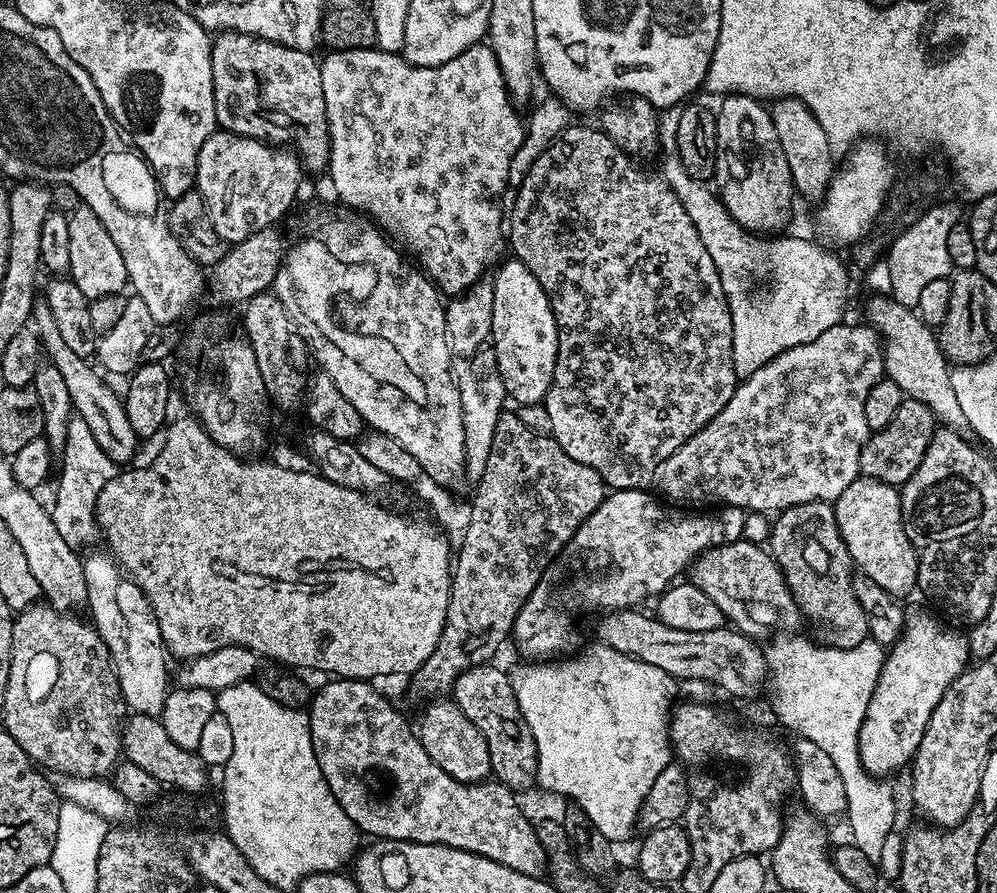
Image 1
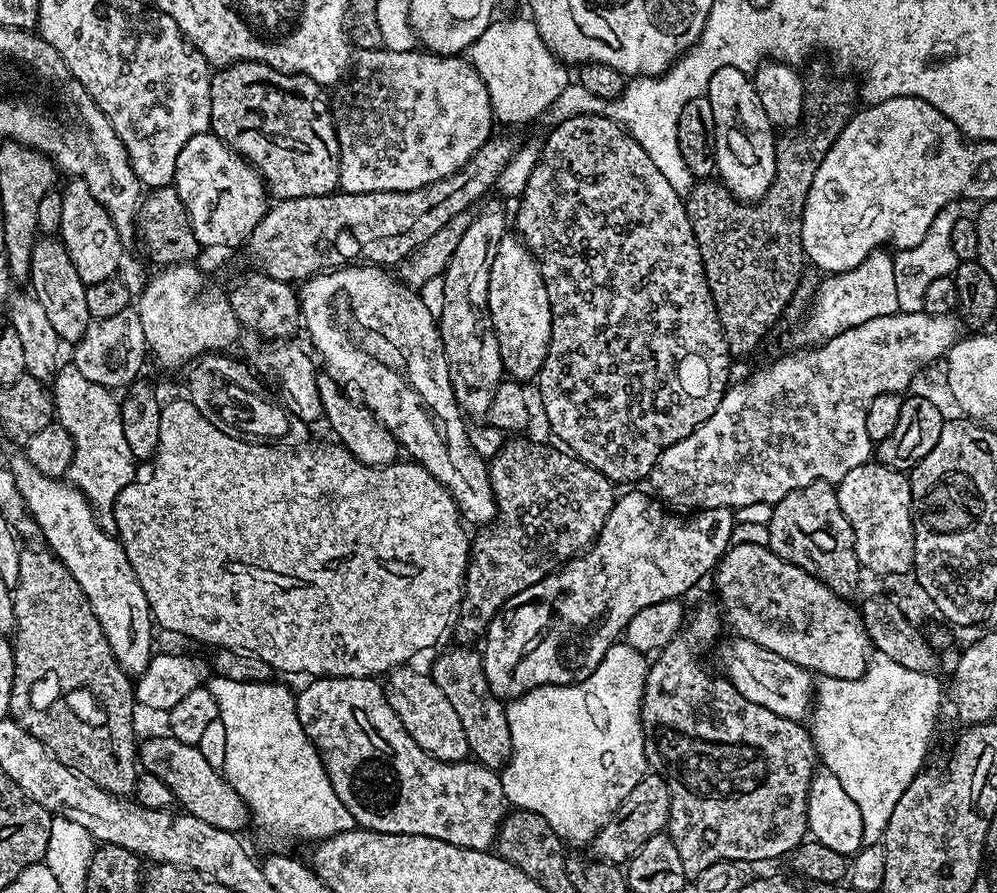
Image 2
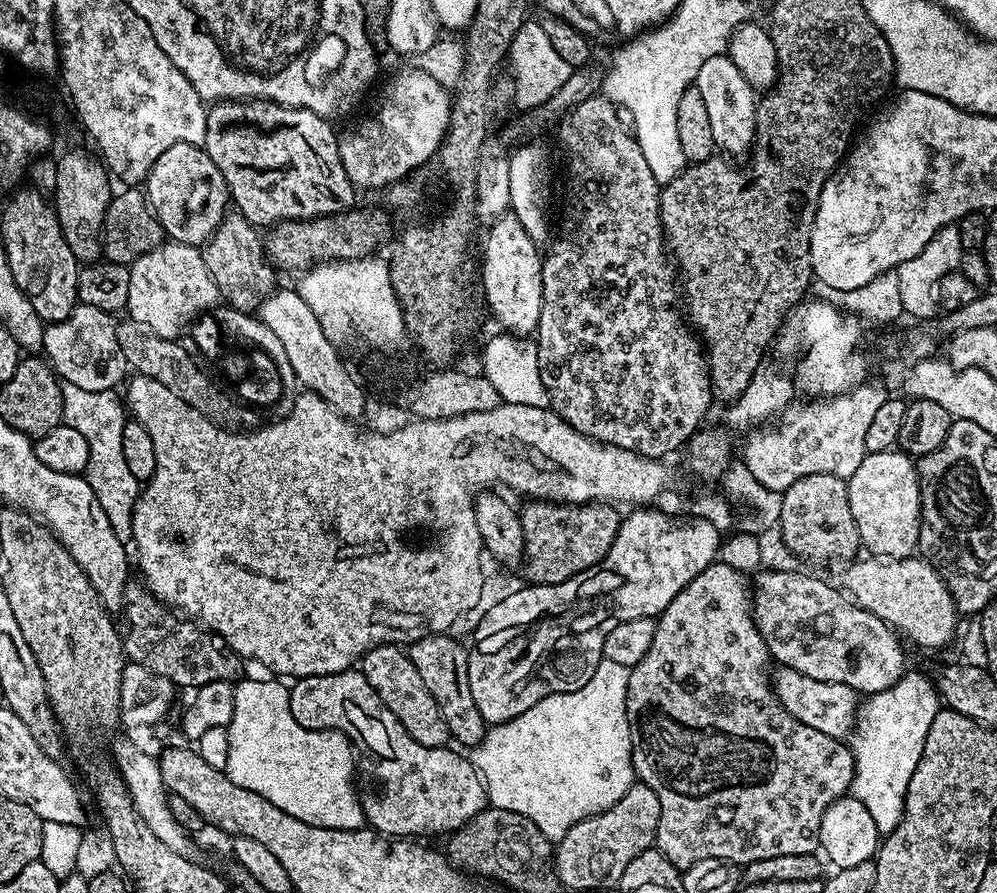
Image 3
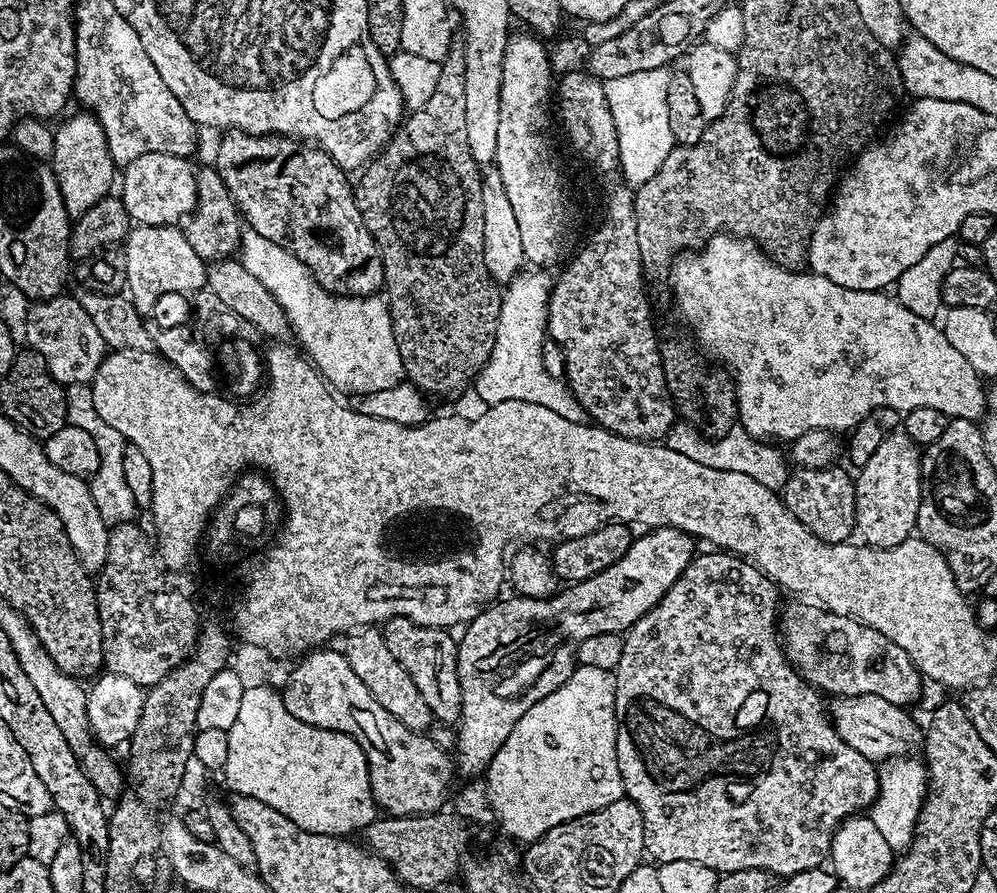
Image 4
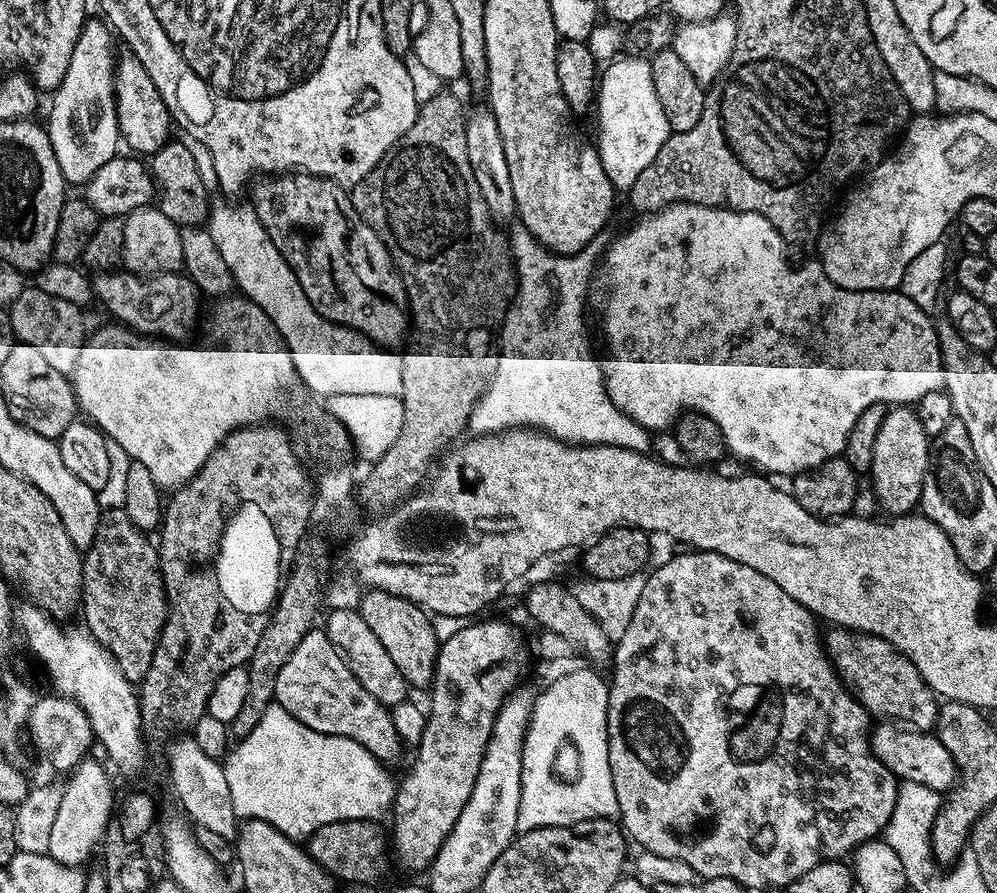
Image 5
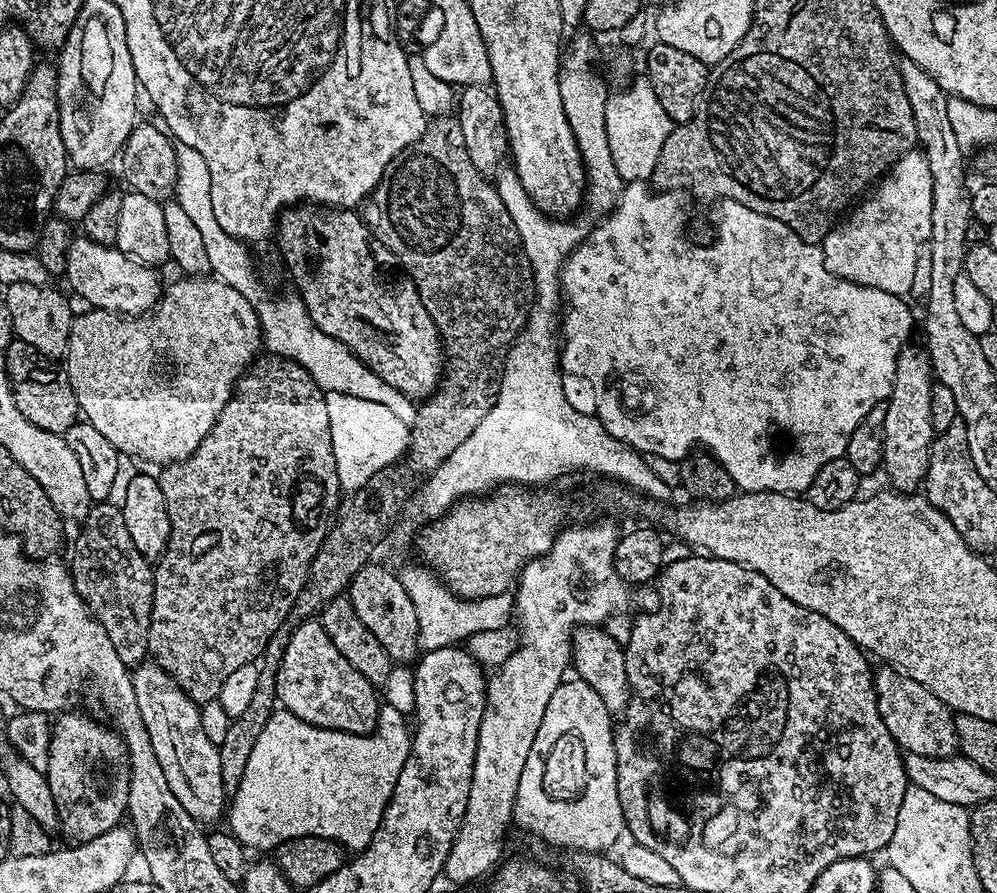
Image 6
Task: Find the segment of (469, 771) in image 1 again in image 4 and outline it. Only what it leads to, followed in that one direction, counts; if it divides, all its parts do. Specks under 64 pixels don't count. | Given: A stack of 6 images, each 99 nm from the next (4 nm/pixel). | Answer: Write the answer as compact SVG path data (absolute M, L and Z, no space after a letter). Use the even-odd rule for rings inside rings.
M365 626L353 631L348 638L349 640L342 645L346 662L350 662L350 670L358 674L362 686L366 686L370 694L374 694L374 702L390 710L390 714L394 714L394 718L398 718L402 726L421 734L427 733L428 727L434 724L430 706L426 706L426 698L418 694L418 686L414 686L414 678L406 674L406 666L402 666L402 662L398 662L398 658L394 658L394 654L386 650L383 631L376 626Z

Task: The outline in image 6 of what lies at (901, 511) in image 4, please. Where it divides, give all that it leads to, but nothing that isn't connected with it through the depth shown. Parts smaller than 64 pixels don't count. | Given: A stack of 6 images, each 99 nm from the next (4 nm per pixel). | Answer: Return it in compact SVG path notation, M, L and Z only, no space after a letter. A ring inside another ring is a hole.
M909 343L896 355L896 377L892 383L892 392L888 395L886 410L886 426L884 427L884 462L883 475L888 475L888 480L893 489L905 494L912 494L923 485L925 476L928 475L928 455L932 449L934 433L930 422L930 394L934 383L932 359L928 356L927 347Z

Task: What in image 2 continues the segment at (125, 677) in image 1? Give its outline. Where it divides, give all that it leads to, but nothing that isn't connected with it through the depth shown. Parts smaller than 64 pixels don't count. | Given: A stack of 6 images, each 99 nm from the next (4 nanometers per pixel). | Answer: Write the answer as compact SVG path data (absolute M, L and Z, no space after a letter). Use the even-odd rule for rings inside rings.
M18 454L10 461L10 467L24 507L29 516L36 521L39 533L45 536L53 556L58 557L70 570L72 577L82 586L114 658L129 677L139 678L152 660L152 607L146 594L126 558L124 547L116 536L106 534L96 521L96 513L88 504L88 499L63 479L43 476L31 465L24 454Z

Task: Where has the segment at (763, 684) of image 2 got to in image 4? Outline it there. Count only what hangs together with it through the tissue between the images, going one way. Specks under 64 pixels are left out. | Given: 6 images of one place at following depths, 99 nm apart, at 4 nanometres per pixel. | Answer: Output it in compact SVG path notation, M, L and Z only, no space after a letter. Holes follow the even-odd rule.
M842 696L830 704L832 724L840 738L875 764L907 757L923 745L923 729L912 721L908 711L881 696Z

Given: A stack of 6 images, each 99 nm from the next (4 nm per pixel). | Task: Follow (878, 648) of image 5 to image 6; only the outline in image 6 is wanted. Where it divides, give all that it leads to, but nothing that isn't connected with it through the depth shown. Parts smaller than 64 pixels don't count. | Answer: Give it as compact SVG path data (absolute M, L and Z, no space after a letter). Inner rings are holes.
M891 666L877 667L874 679L882 722L886 722L886 730L890 730L905 753L926 755L932 759L957 755L956 722L951 708L944 705L930 690L926 690L926 686L914 682L914 678Z

